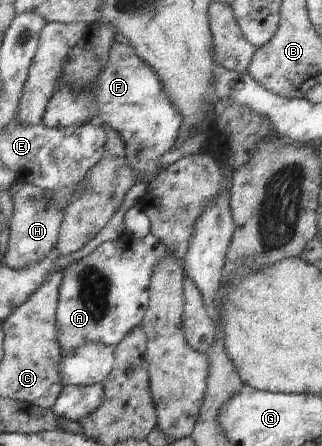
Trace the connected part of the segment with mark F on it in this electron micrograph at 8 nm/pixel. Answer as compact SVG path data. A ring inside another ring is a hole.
M118 36L111 48L108 65L100 75L89 86L83 88L71 86L65 82L61 83L49 102L43 121L50 128L99 123L118 131L121 135L121 141L125 143L125 161L127 161L128 167L134 171L139 180L149 185L167 169L163 157L165 154L173 152L173 145L177 141L184 117L166 94L156 69L141 59L137 55L137 50L128 41Z

